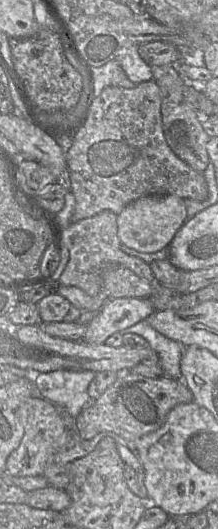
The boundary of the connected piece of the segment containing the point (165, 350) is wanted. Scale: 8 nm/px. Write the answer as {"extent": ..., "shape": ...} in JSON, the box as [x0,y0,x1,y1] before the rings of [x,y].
{"extent":[118,320,184,379],"shape":[[[142,320],[128,328],[118,332],[121,336],[127,333],[134,333],[142,336],[158,357],[163,374],[174,379],[181,377],[180,361],[184,347],[177,341],[162,335],[147,322]]]}

